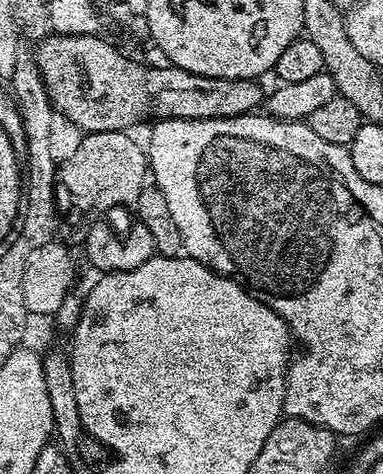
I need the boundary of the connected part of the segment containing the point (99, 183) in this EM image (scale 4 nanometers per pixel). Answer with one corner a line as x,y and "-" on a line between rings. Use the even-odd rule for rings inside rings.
121,130
82,135
83,139
72,148
71,155
57,166
55,201
60,215
68,214
86,223
118,206
134,207
137,196
141,196
143,187
149,182
149,154
129,135

